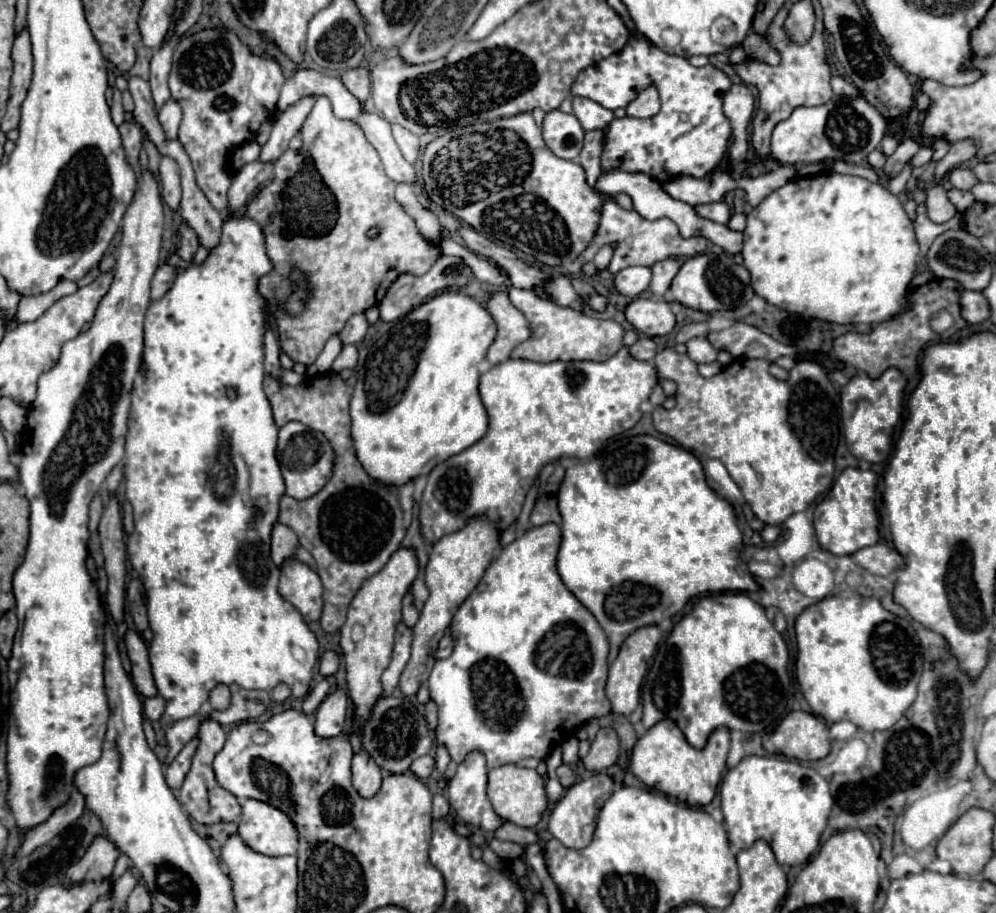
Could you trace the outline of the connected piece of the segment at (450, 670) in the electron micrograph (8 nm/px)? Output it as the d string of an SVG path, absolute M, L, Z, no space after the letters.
M546 523L528 529L500 551L488 565L478 587L452 617L450 633L456 643L454 651L448 659L434 665L428 688L431 700L438 705L436 741L448 747L456 763L462 763L472 751L480 751L490 769L526 757L544 759L552 743L564 743L590 717L602 717L612 711L604 693L608 637L594 615L564 587L556 571L558 547L558 525Z

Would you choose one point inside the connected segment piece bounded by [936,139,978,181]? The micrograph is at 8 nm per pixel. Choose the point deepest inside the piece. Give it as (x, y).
(964, 150)

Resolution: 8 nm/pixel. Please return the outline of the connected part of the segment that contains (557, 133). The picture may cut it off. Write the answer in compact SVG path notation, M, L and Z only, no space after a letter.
M556 109L546 115L542 135L544 135L548 149L556 157L574 159L582 149L584 129L574 115L566 115Z

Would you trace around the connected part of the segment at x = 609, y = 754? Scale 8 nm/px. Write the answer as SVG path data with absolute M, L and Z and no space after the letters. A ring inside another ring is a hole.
M606 727L598 731L590 747L590 753L582 759L582 763L588 771L604 771L610 765L614 765L616 759L618 759L618 735L614 729Z

